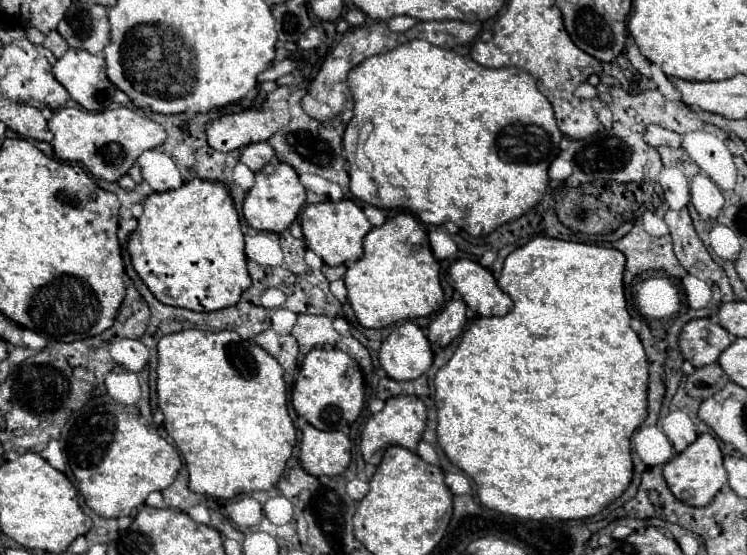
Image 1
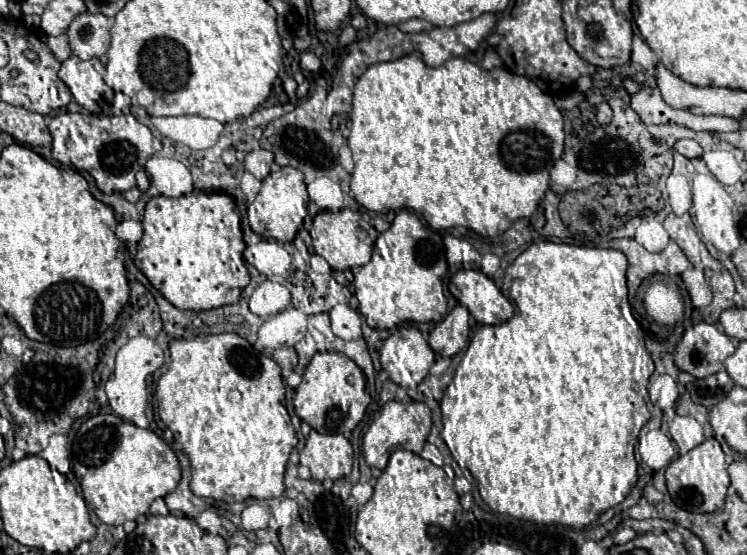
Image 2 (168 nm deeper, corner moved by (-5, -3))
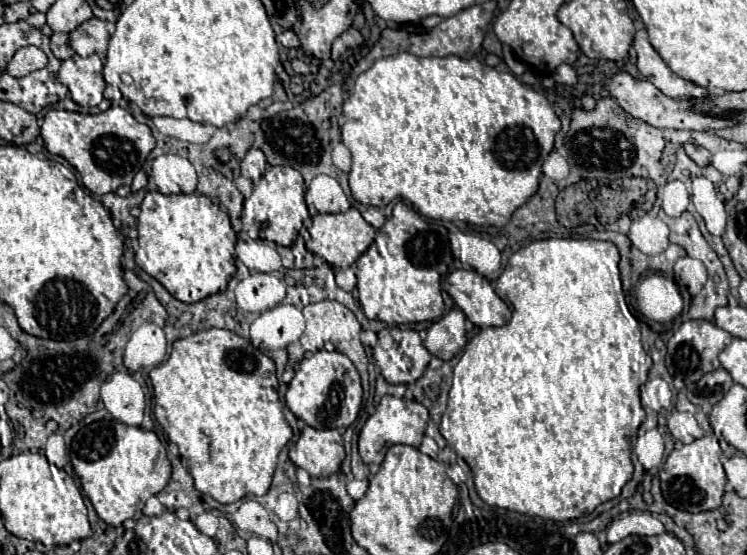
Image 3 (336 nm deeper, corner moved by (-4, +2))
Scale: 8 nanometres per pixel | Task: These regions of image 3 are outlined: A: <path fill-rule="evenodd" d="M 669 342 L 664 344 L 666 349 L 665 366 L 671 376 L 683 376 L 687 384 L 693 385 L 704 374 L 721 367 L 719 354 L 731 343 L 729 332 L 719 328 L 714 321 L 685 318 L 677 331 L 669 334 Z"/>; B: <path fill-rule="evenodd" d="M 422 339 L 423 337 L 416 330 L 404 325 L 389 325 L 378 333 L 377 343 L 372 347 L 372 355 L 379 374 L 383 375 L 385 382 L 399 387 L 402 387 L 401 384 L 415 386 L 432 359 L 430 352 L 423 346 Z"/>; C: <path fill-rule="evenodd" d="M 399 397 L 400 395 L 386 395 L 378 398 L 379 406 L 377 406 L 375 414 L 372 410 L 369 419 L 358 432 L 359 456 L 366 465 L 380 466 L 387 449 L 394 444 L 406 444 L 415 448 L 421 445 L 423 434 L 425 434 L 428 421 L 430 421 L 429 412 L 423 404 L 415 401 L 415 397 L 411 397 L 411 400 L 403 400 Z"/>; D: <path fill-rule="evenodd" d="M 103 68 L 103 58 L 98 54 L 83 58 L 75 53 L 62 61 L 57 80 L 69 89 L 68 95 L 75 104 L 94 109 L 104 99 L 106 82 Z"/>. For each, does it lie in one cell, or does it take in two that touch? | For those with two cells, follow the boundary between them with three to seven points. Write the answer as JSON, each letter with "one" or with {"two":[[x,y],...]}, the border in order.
{"A":"one","B":"one","C":"one","D":"one"}

